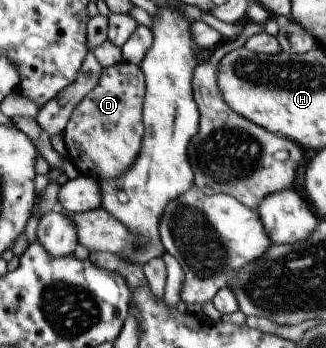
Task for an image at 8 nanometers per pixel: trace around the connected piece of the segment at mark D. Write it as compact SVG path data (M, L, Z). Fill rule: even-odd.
M121 62L104 68L91 93L74 109L62 132L68 158L81 176L100 180L124 174L137 159L144 134L145 78L138 65Z

